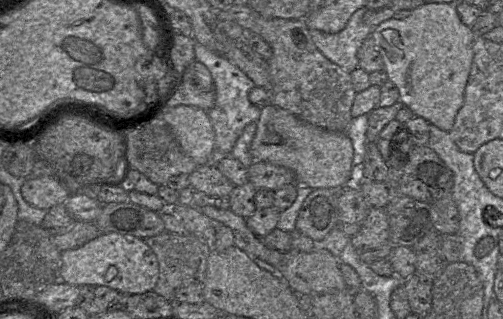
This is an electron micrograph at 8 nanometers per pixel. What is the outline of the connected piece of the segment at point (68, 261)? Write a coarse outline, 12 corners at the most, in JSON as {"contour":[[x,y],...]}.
{"contour":[[101,233],[61,252],[60,277],[125,296],[154,291],[144,239]]}

